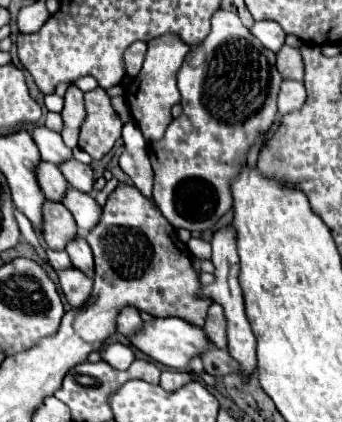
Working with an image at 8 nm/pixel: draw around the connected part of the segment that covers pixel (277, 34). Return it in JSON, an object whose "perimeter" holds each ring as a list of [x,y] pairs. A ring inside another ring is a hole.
{"perimeter":[[[256,21],[250,31],[252,31],[252,35],[254,35],[256,39],[260,39],[260,43],[262,43],[266,49],[270,49],[270,51],[274,51],[274,53],[284,45],[286,33],[284,33],[284,29],[282,29],[278,23],[274,23],[274,21]]]}

